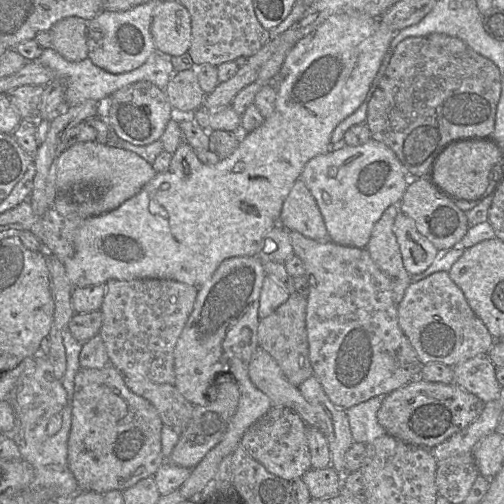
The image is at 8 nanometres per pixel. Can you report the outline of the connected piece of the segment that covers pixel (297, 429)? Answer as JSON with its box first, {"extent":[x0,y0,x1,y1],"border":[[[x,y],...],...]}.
{"extent":[239,407,312,482],"border":[[[272,407],[247,429],[239,445],[268,472],[291,482],[312,468],[306,429],[305,422],[292,409]]]}

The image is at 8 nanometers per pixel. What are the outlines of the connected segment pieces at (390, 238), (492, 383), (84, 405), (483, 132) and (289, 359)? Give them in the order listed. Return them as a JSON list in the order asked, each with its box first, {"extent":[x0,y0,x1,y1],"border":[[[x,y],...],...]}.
[{"extent":[366,203,411,302],"border":[[[399,203],[390,205],[375,223],[366,249],[375,264],[390,281],[394,302],[401,302],[411,283],[405,270],[398,242],[394,234],[394,221],[399,213]]]},{"extent":[452,355,502,403],"border":[[[477,355],[456,364],[452,368],[454,383],[474,394],[484,403],[499,397],[502,387],[496,380],[496,367],[488,355]]]},{"extent":[67,365,165,494],"border":[[[113,365],[101,369],[80,367],[74,377],[71,428],[67,441],[67,463],[79,490],[101,494],[111,490],[124,491],[138,481],[153,476],[165,461],[161,451],[162,427],[163,422],[156,408],[133,393]]]},{"extent":[365,37,500,179],"border":[[[408,37],[392,53],[368,103],[365,124],[371,139],[389,147],[411,177],[430,179],[432,165],[447,145],[462,139],[492,135],[500,94],[500,71],[489,59],[471,49],[464,52],[443,50],[427,37]]]},{"extent":[258,292,314,387],"border":[[[294,292],[273,313],[260,319],[258,324],[259,347],[275,359],[286,379],[296,387],[314,374],[309,360],[306,307],[306,298]]]}]

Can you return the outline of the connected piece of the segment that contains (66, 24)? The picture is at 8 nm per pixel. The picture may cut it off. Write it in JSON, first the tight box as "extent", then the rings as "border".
{"extent":[49,16,88,62],"border":[[[72,16],[55,23],[49,30],[52,48],[70,62],[79,62],[88,58],[88,22]]]}

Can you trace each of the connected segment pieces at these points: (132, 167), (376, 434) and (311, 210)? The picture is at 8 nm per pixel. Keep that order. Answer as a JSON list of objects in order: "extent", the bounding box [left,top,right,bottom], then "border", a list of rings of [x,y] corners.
[{"extent":[56,141,155,217],"border":[[[96,141],[81,142],[65,149],[59,156],[56,188],[59,192],[66,192],[74,186],[100,187],[103,190],[101,196],[81,206],[82,215],[94,217],[118,208],[137,194],[155,176],[155,173],[151,164],[131,151]]]},{"extent":[346,397,386,443],"border":[[[372,397],[346,410],[353,442],[369,443],[386,434],[377,419],[383,397]]]},{"extent":[279,178,329,241],"border":[[[298,178],[286,197],[279,223],[288,231],[297,231],[316,241],[329,241],[318,205],[302,178]]]}]

